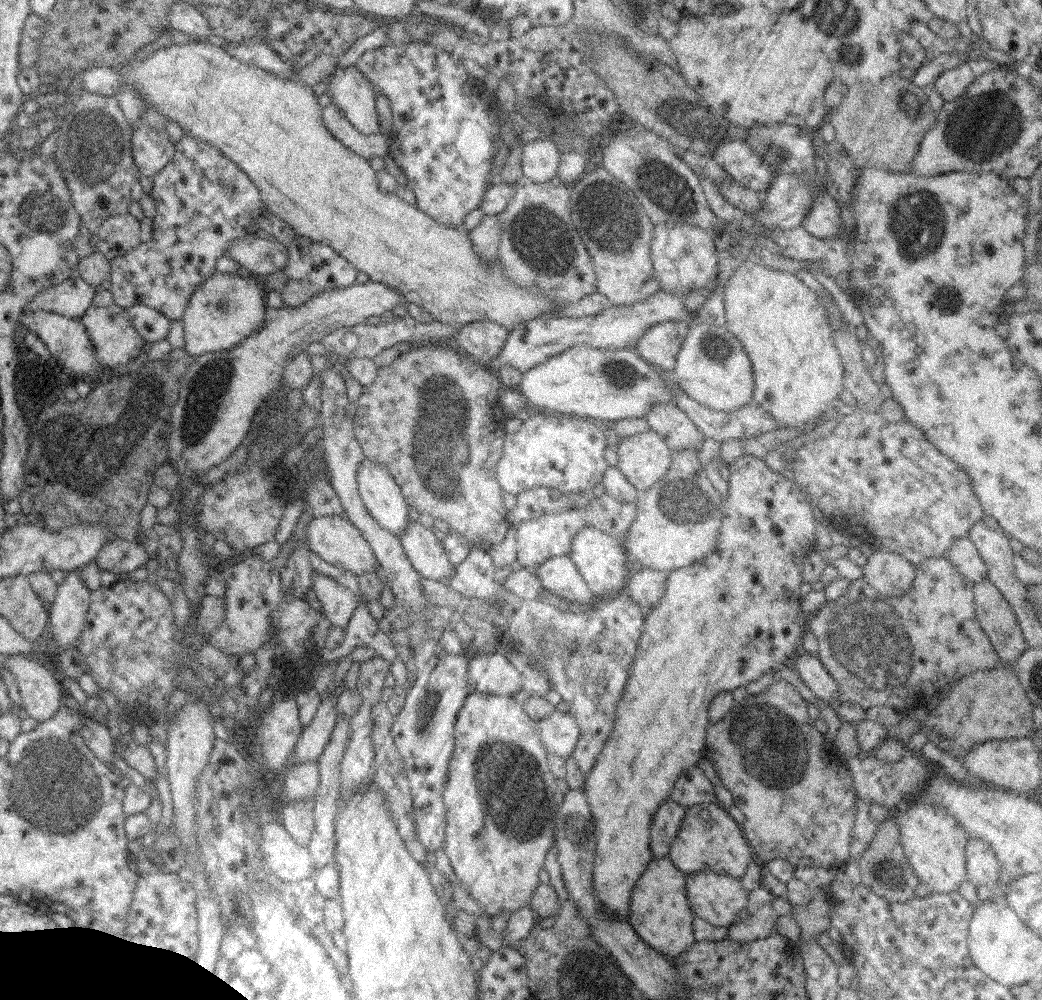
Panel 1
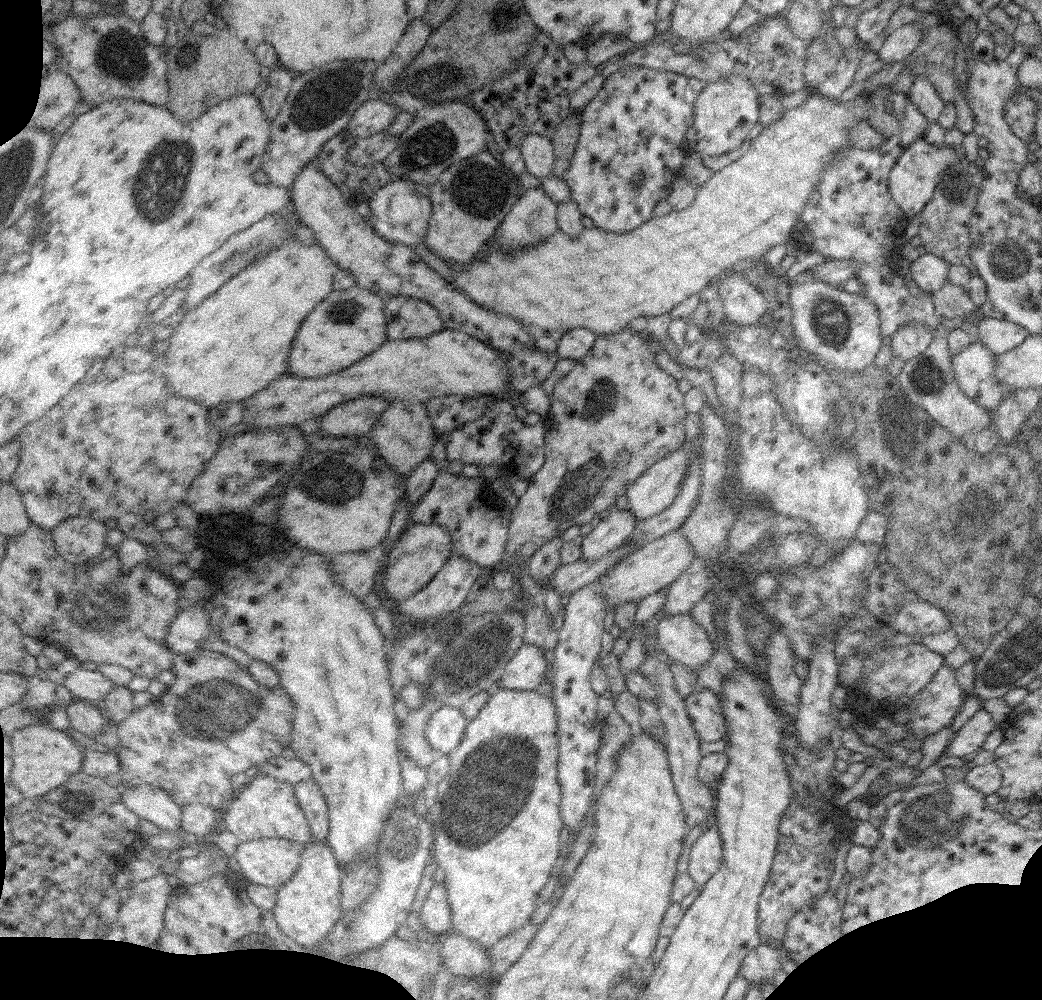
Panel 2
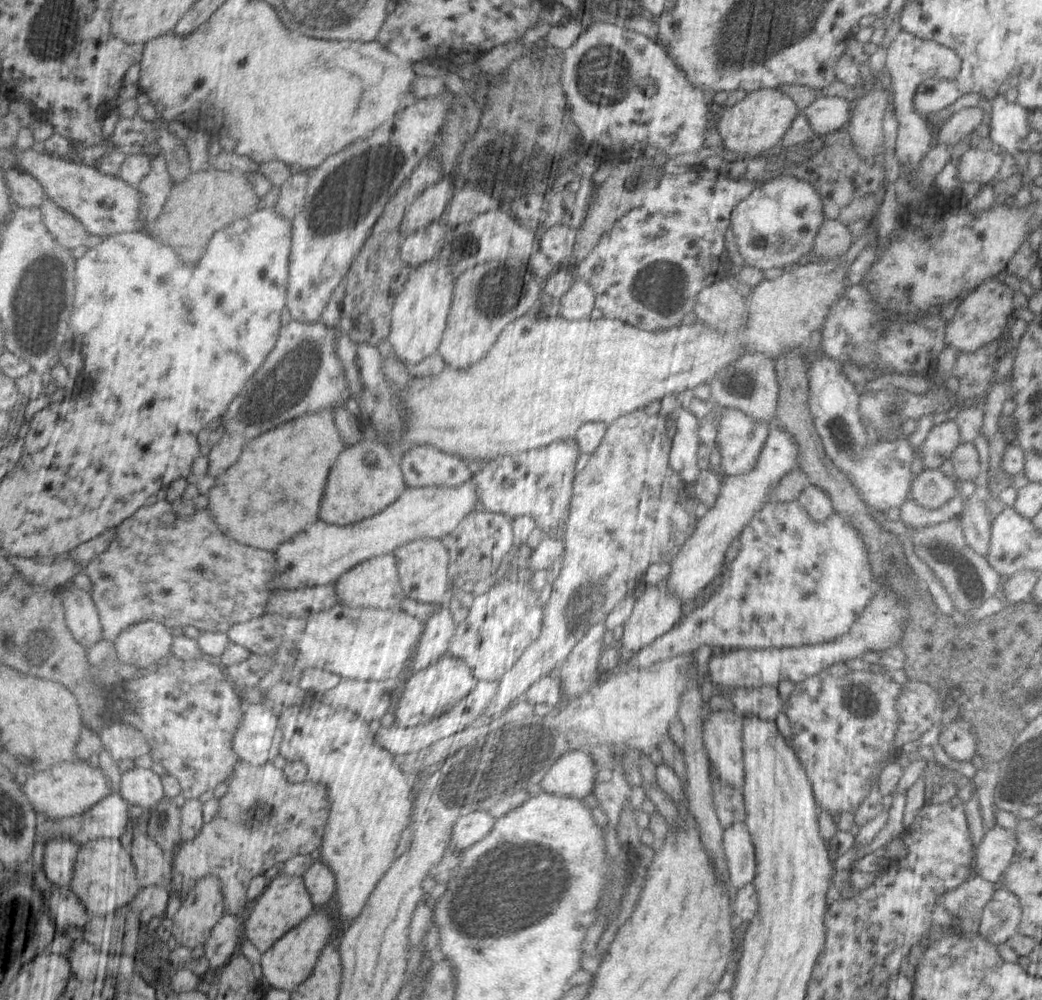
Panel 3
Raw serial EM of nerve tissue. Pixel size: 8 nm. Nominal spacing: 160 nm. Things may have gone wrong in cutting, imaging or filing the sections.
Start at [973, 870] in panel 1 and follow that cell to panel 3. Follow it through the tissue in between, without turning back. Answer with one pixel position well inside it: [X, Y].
[59, 858]

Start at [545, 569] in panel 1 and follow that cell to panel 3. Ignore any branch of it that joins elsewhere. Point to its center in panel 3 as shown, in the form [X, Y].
[464, 715]

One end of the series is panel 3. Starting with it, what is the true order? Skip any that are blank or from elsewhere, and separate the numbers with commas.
3, 2, 1

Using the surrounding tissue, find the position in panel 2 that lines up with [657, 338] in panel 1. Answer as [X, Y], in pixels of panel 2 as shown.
[412, 308]

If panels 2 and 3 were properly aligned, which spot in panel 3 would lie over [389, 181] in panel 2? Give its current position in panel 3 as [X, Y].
[400, 302]

